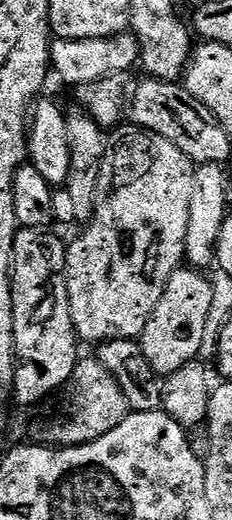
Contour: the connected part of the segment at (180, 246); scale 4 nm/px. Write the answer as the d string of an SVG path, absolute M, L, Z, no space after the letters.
M122 124L108 135L103 164L97 181L97 195L93 212L84 223L85 231L74 242L68 243L65 252L65 279L71 304L71 320L75 324L75 332L82 343L100 344L116 338L140 339L147 320L151 320L151 312L155 312L155 304L159 304L159 300L163 296L163 288L167 284L167 280L182 265L187 240L187 216L191 216L191 188L195 188L195 163L171 140L132 124Z

